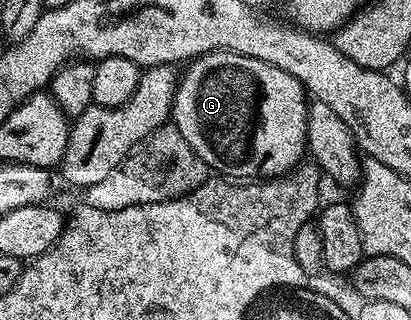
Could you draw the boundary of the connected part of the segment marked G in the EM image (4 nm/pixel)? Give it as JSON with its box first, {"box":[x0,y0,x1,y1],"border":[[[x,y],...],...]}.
{"box":[171,49,310,179],"border":[[[214,49],[211,53],[201,53],[199,57],[193,57],[187,62],[188,70],[182,73],[176,87],[176,97],[172,100],[171,120],[174,122],[177,131],[194,147],[194,151],[204,162],[209,170],[218,172],[220,175],[227,175],[232,179],[271,179],[283,177],[286,173],[291,173],[297,165],[301,164],[306,157],[307,146],[307,109],[310,102],[309,94],[306,92],[304,84],[294,75],[266,63],[262,59],[247,57],[241,53],[230,53],[226,49]]]}

